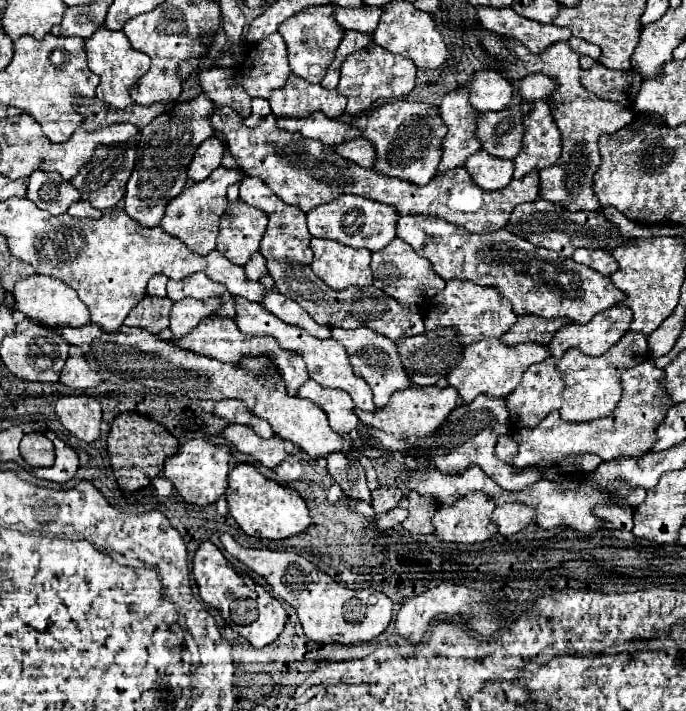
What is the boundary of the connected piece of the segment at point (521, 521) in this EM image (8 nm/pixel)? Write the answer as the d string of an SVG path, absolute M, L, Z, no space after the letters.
M502 504L492 512L492 520L498 524L498 532L502 536L516 534L524 530L534 520L534 508L526 508L526 504Z

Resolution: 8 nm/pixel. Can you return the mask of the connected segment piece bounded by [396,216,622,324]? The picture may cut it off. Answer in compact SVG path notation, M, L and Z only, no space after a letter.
M402 216L398 220L396 236L400 240L404 240L406 244L410 244L418 256L430 260L434 272L440 278L444 278L444 280L452 280L452 278L470 280L470 282L480 284L480 286L498 288L500 296L506 298L512 304L516 316L534 314L534 316L548 318L548 320L566 316L574 324L586 324L598 312L612 308L612 306L622 302L622 292L614 288L614 284L608 276L602 276L600 272L594 272L594 270L574 262L572 258L560 258L552 250L538 248L538 246L530 244L528 240L522 240L522 238L510 234L506 228L486 232L486 234L472 234L472 232L466 232L466 228L462 228L462 226L442 222L442 220L436 220L436 218L424 220L424 216Z

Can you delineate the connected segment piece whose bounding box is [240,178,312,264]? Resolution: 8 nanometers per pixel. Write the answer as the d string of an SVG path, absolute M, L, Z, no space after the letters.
M244 178L240 184L240 200L262 208L268 214L268 228L266 234L262 238L260 244L260 252L262 256L266 256L268 260L294 260L300 264L310 264L312 262L312 248L310 248L310 232L306 226L306 214L296 208L296 206L288 206L282 200L278 200L278 196L274 196L274 192L270 192L270 186L266 186L262 180L258 178Z

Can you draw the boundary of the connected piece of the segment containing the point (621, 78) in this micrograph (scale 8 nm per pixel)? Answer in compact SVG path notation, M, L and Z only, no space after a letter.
M594 62L592 68L580 70L580 84L602 100L612 100L626 108L634 108L634 100L640 90L642 78L636 70L616 72L606 70L600 62Z

